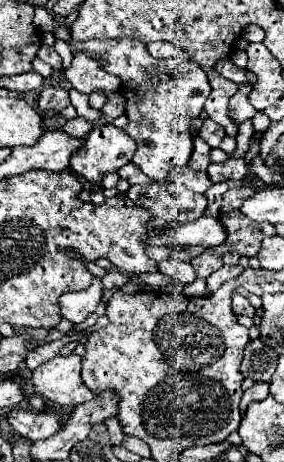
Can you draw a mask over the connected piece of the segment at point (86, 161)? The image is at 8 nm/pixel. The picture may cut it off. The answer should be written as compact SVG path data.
M114 125L96 127L96 129L92 129L92 131L88 133L86 143L84 143L84 147L78 151L78 155L74 155L74 157L70 159L70 169L72 169L74 173L78 173L80 177L84 177L84 179L92 185L92 189L90 189L90 193L92 193L92 191L96 191L96 189L100 187L102 177L104 177L106 173L114 173L114 171L118 171L120 167L124 167L126 163L130 163L134 151L136 151L136 143L134 143L122 129L118 129L118 127L114 127Z

